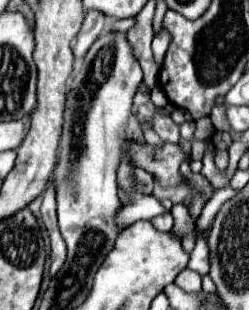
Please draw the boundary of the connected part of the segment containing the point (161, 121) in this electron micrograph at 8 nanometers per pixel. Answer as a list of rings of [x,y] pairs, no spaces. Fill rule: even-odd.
[[[156,109],[156,115],[152,117],[152,125],[154,125],[154,131],[160,135],[162,141],[168,141],[168,143],[180,141],[180,127],[170,117],[160,115],[158,109]]]

